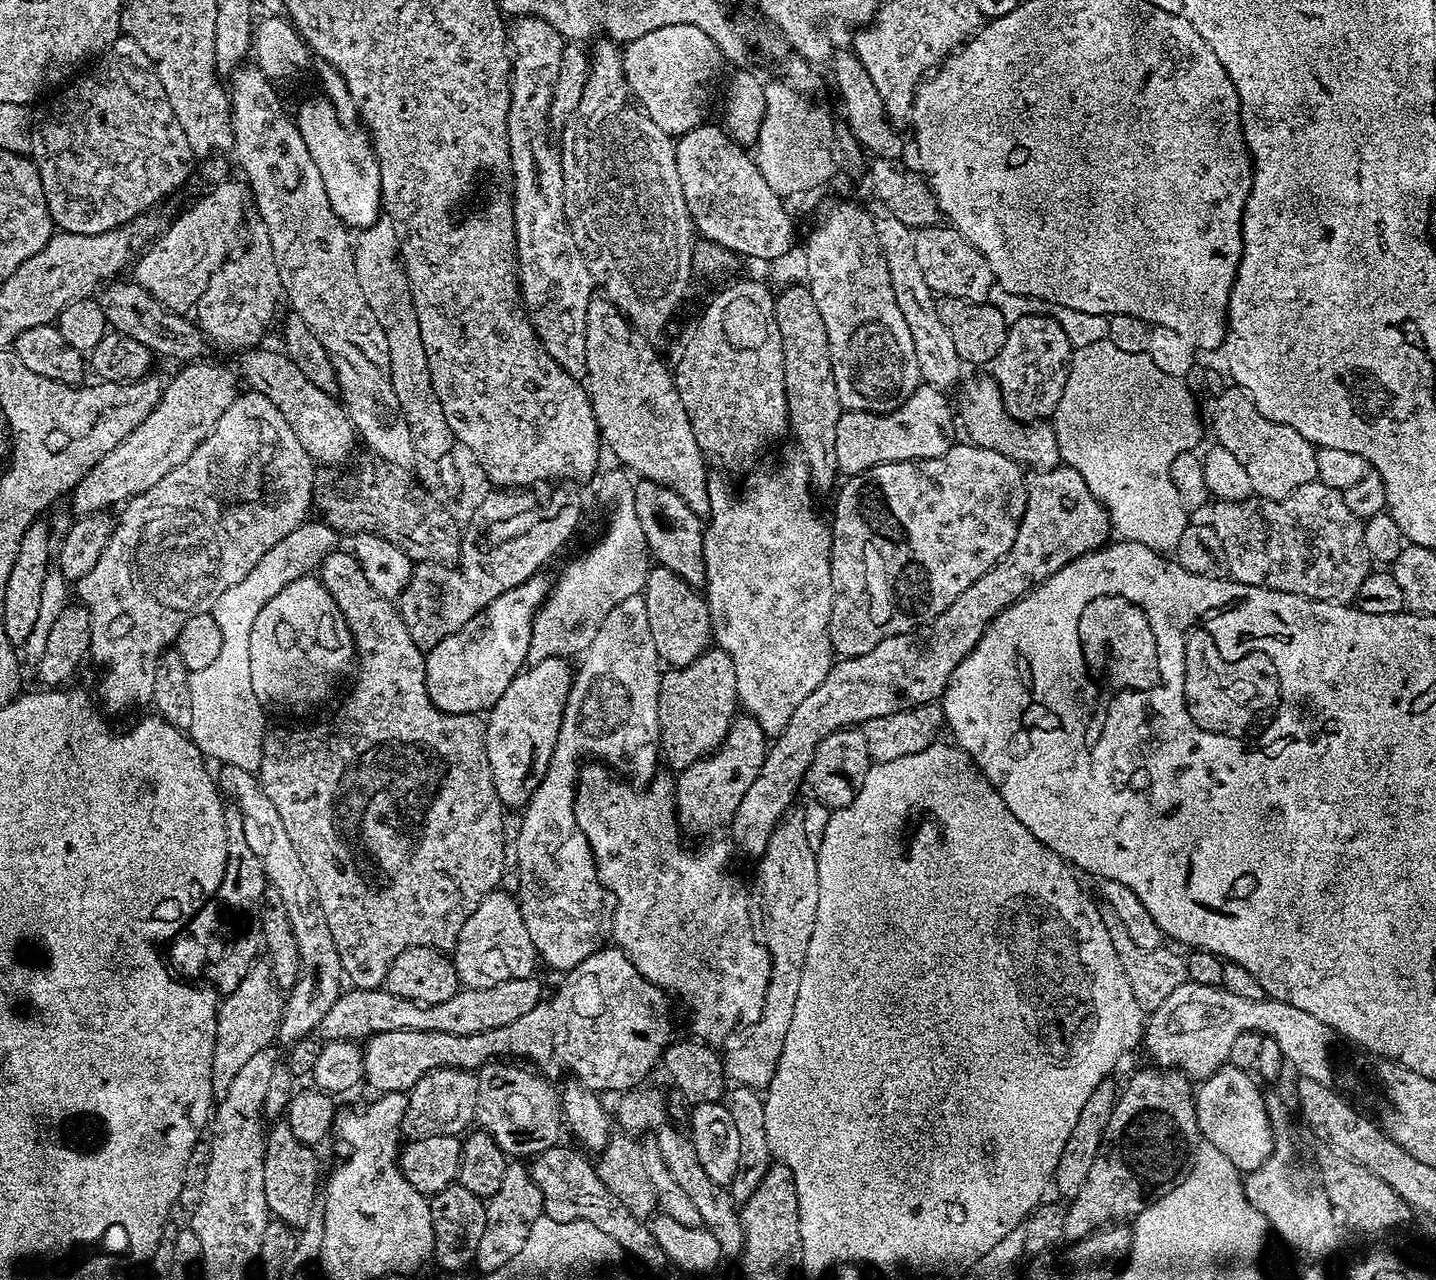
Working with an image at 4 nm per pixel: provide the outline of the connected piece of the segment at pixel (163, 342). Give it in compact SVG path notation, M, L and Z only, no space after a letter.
M113 279L98 296L109 325L115 331L142 342L142 346L152 349L157 357L169 356L179 362L199 361L206 345L206 337L199 327L187 315L165 308L162 302L154 299L140 284L124 279Z

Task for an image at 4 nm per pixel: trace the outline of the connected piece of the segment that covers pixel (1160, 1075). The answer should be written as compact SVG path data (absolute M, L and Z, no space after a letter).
M1151 1067L1134 1073L1129 1078L1128 1085L1119 1089L1114 1114L1110 1114L1110 1122L1104 1131L1104 1141L1100 1144L1098 1158L1094 1158L1094 1167L1086 1177L1086 1186L1082 1186L1082 1190L1078 1190L1076 1197L1067 1205L1065 1241L1084 1240L1099 1228L1131 1221L1142 1209L1148 1207L1153 1192L1156 1196L1170 1194L1170 1190L1181 1184L1192 1169L1196 1151L1202 1142L1196 1117L1193 1081L1174 1068Z

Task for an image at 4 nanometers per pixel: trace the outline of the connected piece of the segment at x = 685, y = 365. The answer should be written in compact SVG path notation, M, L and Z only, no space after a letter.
M736 280L726 285L705 306L696 329L689 334L676 368L674 364L674 379L698 446L705 453L720 456L722 463L748 464L771 440L787 437L790 432L788 395L774 292L760 280Z

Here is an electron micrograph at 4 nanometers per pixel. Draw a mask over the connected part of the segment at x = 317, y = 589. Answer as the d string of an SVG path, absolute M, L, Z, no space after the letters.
M315 575L300 576L286 586L266 606L258 618L254 618L254 630L250 630L250 679L254 681L254 694L265 705L312 704L320 700L336 684L339 676L353 671L357 659L356 642L338 602L325 584Z

